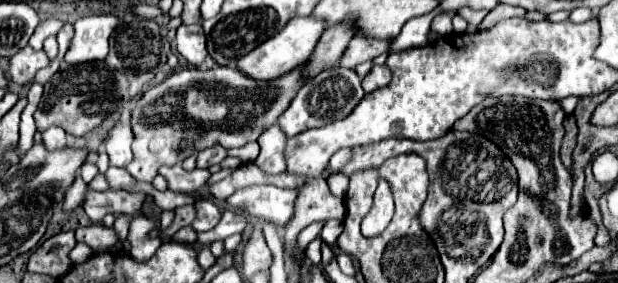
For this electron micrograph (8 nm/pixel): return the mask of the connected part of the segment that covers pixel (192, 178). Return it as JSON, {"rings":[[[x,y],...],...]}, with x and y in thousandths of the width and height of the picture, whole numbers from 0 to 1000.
{"rings":[[[294,583],[262,590],[259,611],[272,640],[272,668],[294,675],[294,682],[311,682],[311,675],[330,661],[337,625],[340,625],[340,611],[333,597],[317,590],[311,604],[301,604],[301,597],[294,597]]]}

